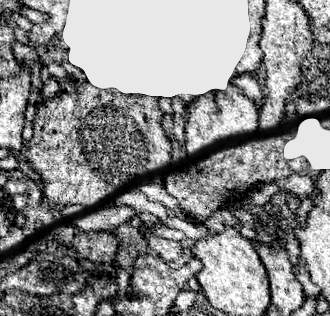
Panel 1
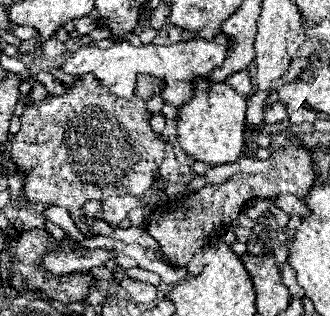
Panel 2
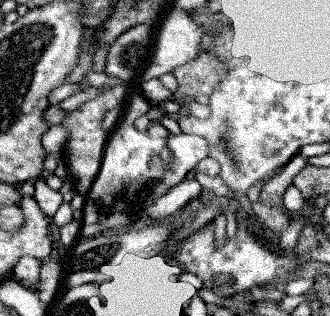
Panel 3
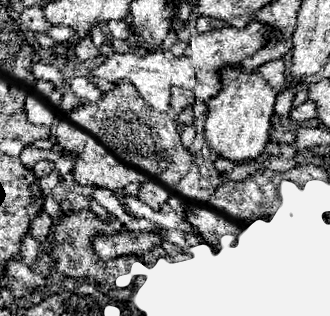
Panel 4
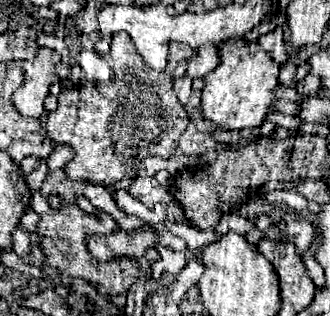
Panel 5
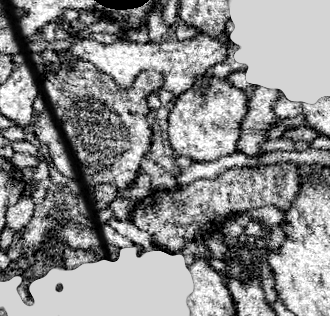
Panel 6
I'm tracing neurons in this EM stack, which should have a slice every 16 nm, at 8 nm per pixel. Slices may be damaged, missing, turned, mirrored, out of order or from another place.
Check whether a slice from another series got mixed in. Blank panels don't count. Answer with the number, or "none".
3

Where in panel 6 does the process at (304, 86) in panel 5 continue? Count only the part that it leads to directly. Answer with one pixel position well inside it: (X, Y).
(289, 107)

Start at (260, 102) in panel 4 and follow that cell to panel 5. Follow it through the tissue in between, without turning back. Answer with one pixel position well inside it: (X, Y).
(236, 93)

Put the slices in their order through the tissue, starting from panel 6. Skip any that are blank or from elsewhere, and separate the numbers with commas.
6, 1, 2, 4, 5

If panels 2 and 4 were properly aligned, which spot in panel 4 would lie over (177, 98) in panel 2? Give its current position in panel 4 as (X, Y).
(206, 91)

